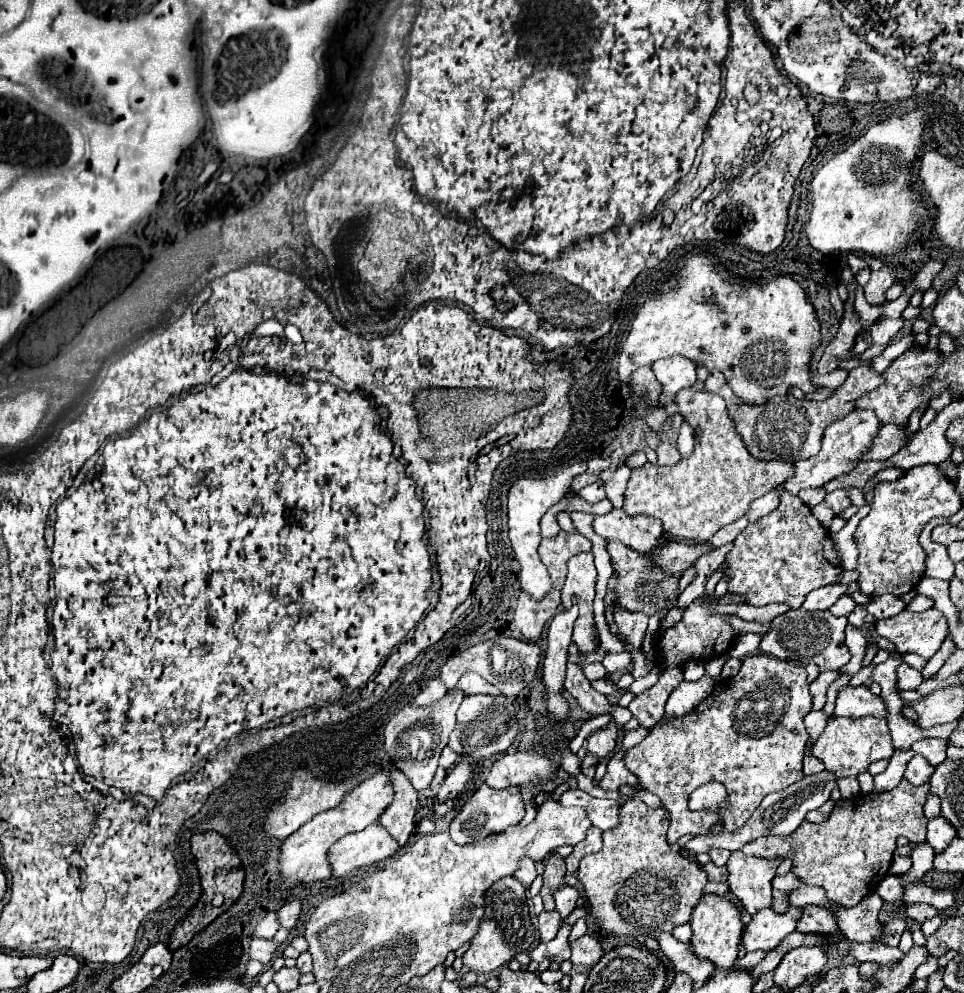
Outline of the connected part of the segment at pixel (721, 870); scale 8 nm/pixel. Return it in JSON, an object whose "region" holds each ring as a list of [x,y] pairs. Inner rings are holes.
{"region":[[[708,862],[708,864],[704,864],[704,870],[706,870],[710,882],[726,882],[728,880],[726,866],[716,866],[714,862]]]}

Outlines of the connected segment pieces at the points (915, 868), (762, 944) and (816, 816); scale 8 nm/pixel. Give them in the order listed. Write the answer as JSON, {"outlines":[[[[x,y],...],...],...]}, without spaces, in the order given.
{"outlines":[[[[928,842],[914,846],[912,848],[912,868],[906,874],[902,874],[902,884],[906,886],[908,882],[922,878],[932,868],[932,858],[934,858],[934,850]]],[[[790,906],[784,914],[774,912],[772,908],[768,910],[758,910],[748,926],[744,926],[742,930],[742,944],[746,948],[746,952],[752,950],[772,950],[780,944],[780,940],[796,930],[796,922],[800,918],[802,910]]],[[[832,799],[828,800],[820,808],[808,812],[806,815],[806,820],[813,823],[821,823],[825,821],[829,817],[835,805],[836,805],[836,802],[834,800]]]]}

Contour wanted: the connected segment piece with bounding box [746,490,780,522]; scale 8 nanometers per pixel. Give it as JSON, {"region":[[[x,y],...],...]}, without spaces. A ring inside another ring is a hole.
{"region":[[[773,490],[762,496],[762,498],[758,498],[758,500],[756,500],[756,502],[752,502],[752,506],[748,508],[746,518],[748,518],[750,522],[754,522],[754,520],[758,520],[758,518],[762,518],[762,516],[770,514],[770,512],[779,505],[779,499],[780,494]],[[754,510],[756,510],[756,512],[754,512]]]}

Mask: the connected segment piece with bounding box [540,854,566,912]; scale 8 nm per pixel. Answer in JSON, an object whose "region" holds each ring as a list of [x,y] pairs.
{"region":[[[548,854],[546,856],[546,870],[542,874],[544,878],[544,884],[540,888],[540,896],[544,900],[544,910],[550,912],[554,908],[554,898],[552,898],[552,892],[564,884],[564,872],[566,872],[566,866],[564,866],[564,860],[558,858],[556,854]]]}

